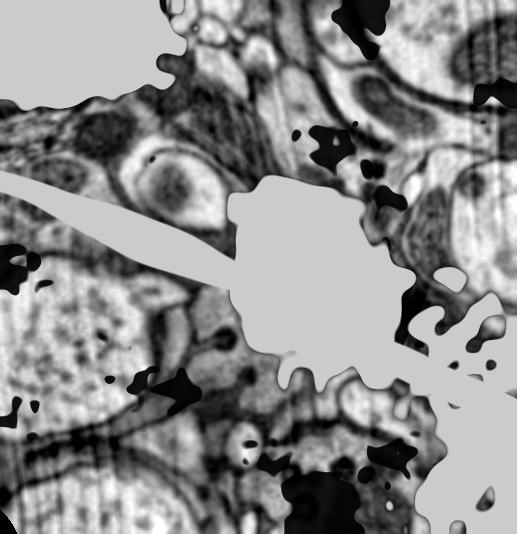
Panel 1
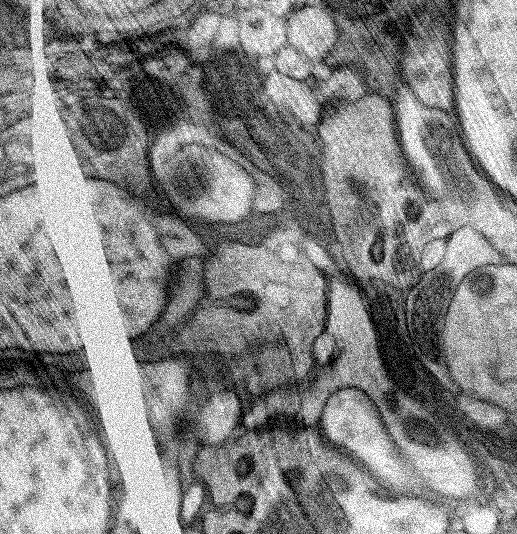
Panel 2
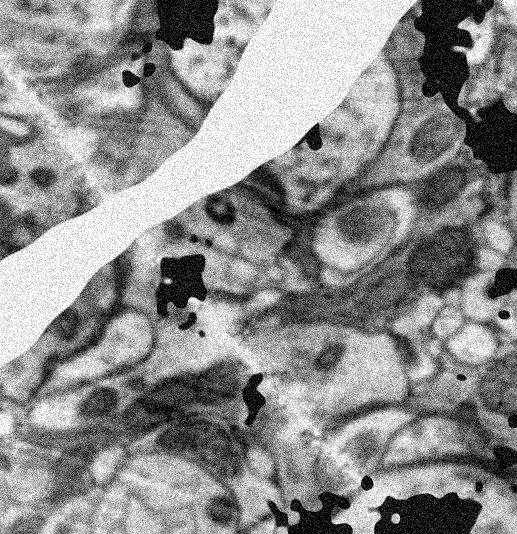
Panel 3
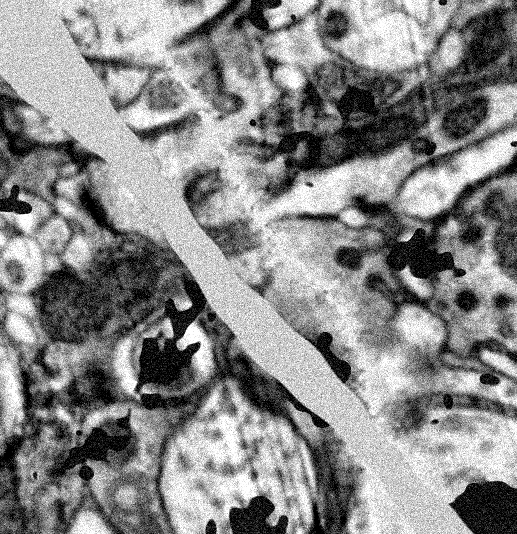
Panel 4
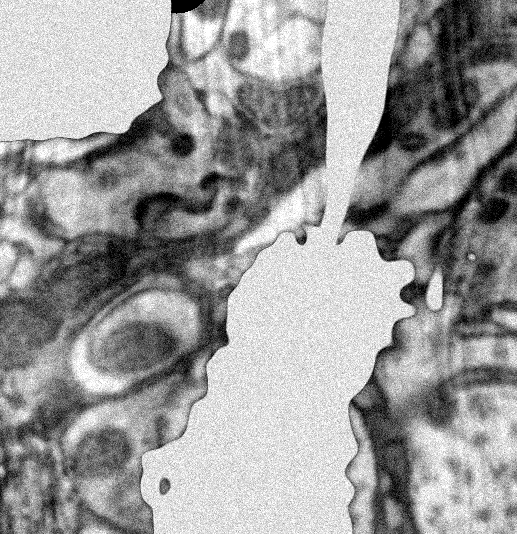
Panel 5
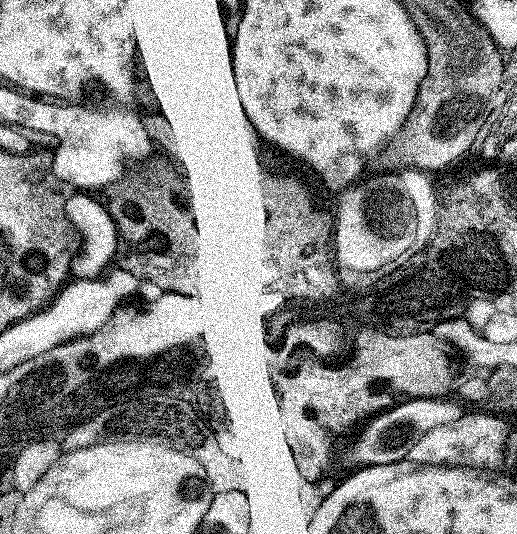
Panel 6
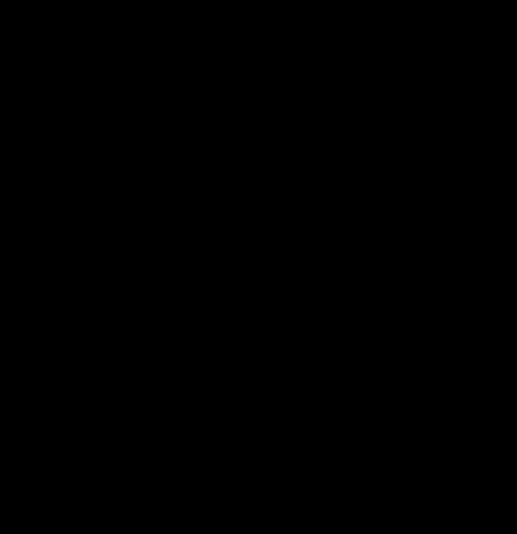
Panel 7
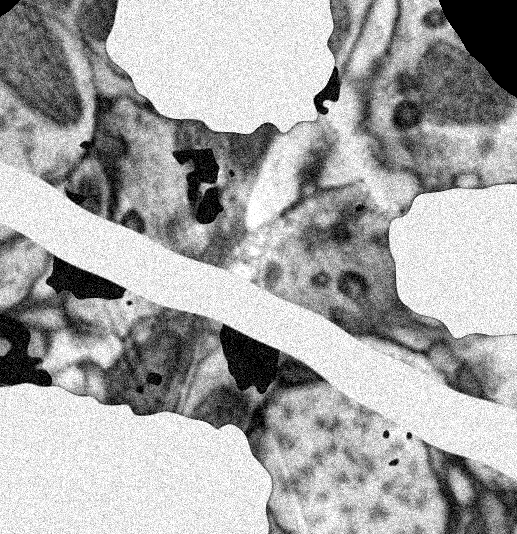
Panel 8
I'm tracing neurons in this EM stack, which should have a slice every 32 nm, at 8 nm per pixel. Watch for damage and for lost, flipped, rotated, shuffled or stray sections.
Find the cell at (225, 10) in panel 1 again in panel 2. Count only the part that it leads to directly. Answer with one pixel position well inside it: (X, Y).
(312, 32)

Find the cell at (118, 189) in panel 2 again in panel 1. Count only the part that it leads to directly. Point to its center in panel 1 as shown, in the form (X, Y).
(54, 354)

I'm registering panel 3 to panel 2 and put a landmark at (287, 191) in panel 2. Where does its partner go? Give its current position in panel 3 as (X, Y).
(337, 292)

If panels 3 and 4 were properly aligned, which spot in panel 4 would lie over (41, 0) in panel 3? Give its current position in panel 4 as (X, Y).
(456, 487)

